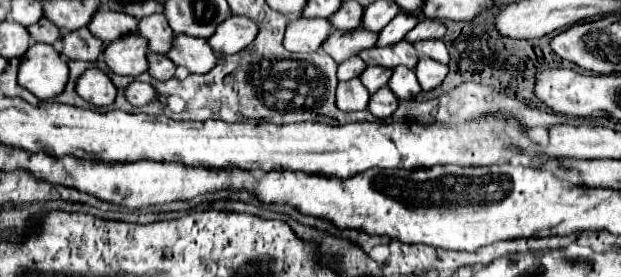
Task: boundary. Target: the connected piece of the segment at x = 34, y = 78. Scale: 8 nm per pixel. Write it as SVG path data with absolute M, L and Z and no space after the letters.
M33 44L21 60L19 84L39 100L55 98L69 80L69 66L49 44Z

